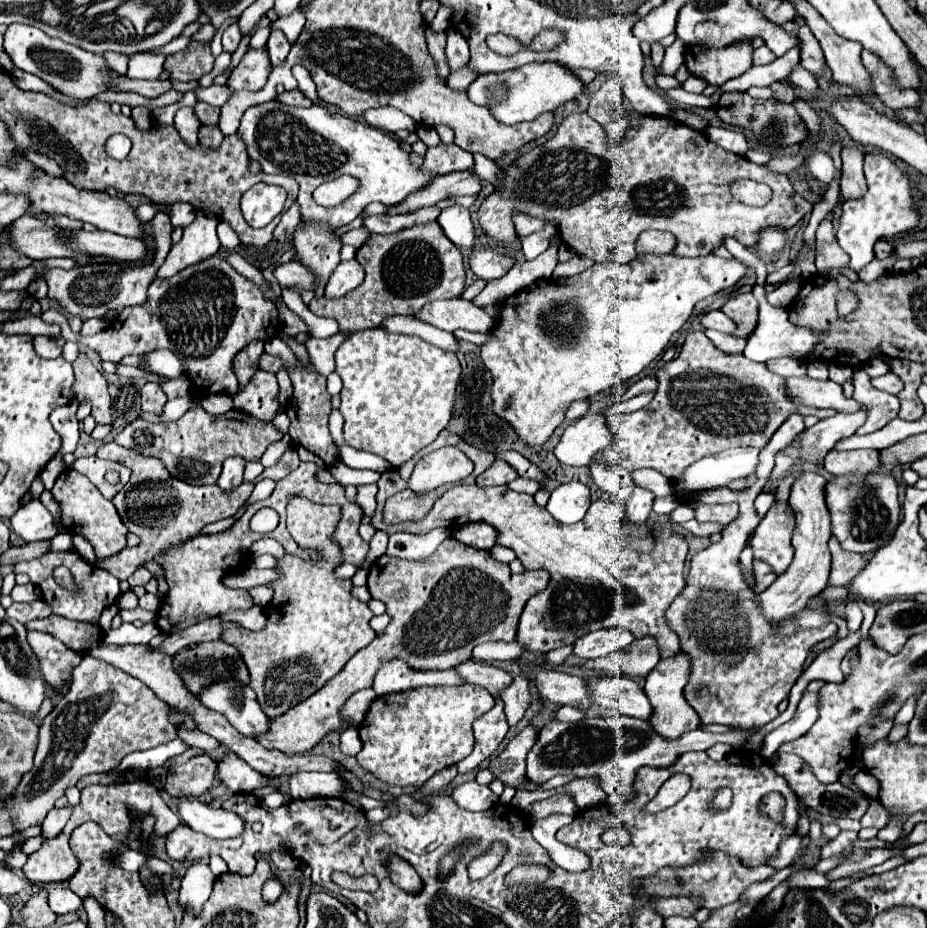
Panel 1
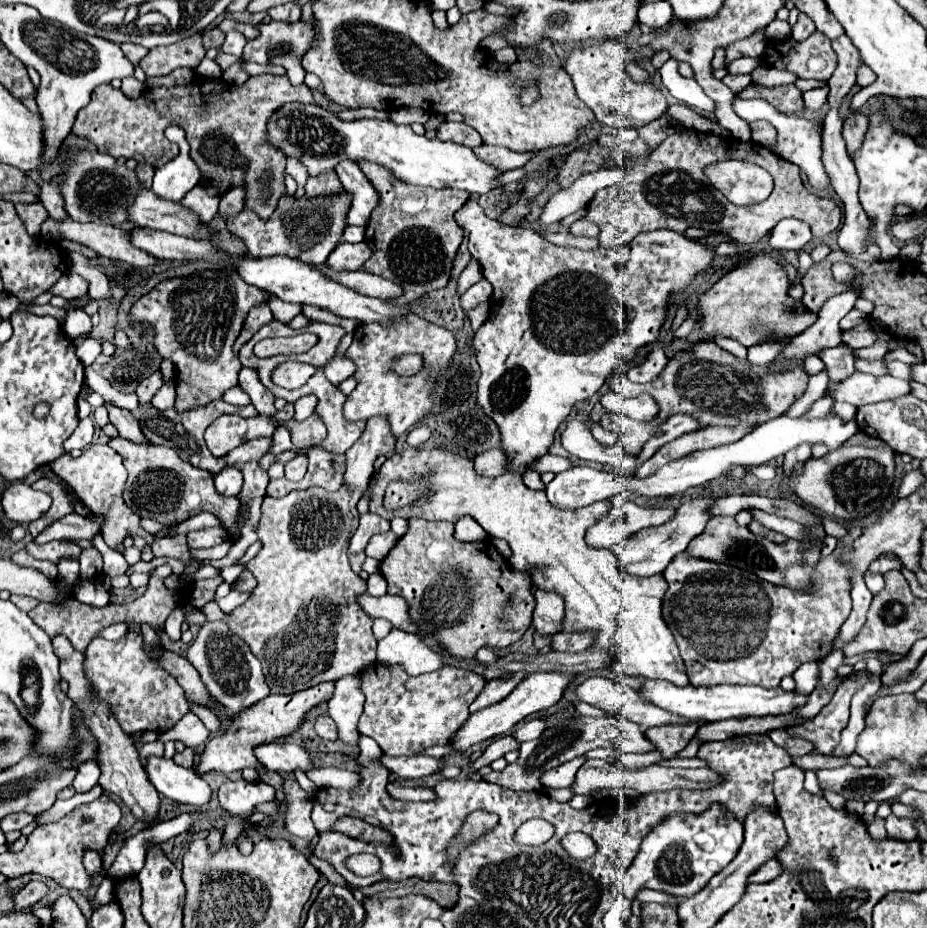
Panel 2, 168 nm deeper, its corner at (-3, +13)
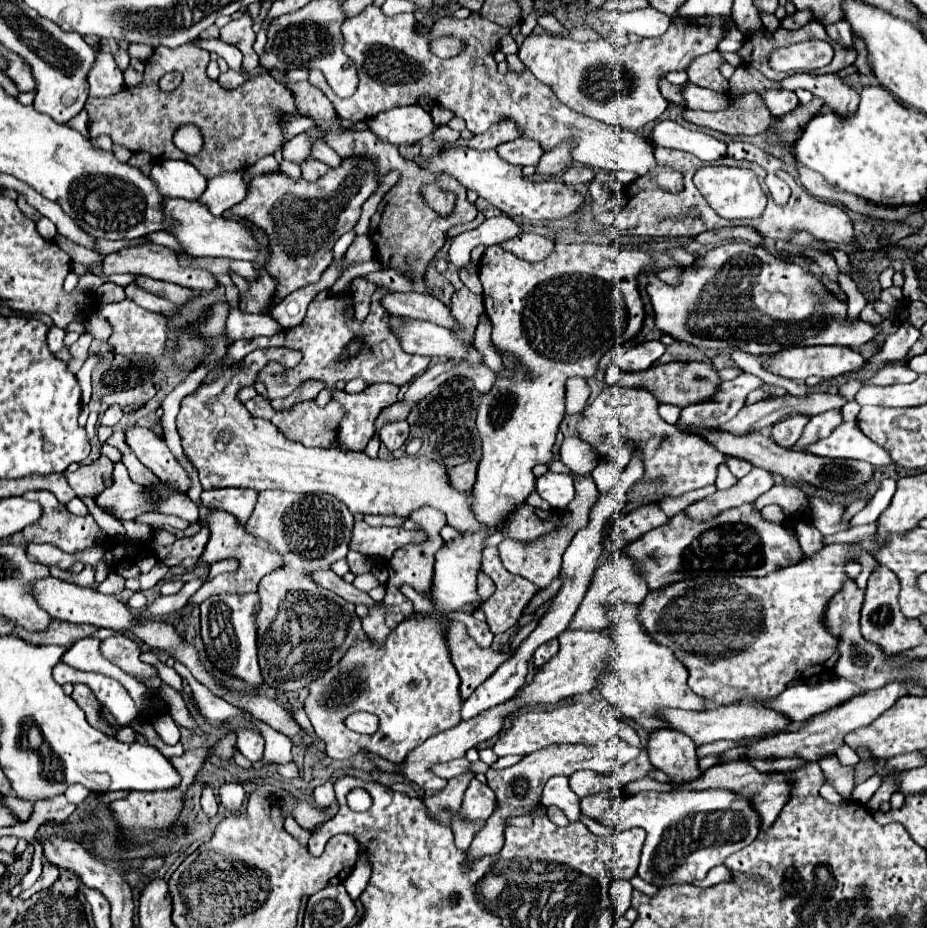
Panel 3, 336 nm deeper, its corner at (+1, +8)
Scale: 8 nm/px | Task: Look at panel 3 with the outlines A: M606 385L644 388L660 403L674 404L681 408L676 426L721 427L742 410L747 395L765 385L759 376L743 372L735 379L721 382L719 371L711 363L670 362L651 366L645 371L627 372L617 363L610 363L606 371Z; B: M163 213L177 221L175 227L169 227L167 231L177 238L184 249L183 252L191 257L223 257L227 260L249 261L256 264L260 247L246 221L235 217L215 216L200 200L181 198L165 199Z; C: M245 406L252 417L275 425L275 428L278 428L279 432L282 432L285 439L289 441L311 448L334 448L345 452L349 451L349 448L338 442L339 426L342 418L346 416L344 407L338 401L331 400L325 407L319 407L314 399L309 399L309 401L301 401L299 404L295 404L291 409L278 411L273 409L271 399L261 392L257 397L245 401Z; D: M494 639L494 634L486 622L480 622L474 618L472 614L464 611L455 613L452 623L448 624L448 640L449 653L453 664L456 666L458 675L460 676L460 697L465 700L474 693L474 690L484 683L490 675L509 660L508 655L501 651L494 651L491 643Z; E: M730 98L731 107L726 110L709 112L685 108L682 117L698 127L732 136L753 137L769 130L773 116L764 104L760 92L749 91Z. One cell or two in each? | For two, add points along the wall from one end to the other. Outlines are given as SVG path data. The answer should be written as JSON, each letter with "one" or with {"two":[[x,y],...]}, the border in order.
{"A":{"two":[[721,382],[712,395],[687,404],[683,408]]},"B":"one","C":"one","D":{"two":[[453,619],[460,620],[465,625],[467,632],[480,646],[489,647]]},"E":"one"}

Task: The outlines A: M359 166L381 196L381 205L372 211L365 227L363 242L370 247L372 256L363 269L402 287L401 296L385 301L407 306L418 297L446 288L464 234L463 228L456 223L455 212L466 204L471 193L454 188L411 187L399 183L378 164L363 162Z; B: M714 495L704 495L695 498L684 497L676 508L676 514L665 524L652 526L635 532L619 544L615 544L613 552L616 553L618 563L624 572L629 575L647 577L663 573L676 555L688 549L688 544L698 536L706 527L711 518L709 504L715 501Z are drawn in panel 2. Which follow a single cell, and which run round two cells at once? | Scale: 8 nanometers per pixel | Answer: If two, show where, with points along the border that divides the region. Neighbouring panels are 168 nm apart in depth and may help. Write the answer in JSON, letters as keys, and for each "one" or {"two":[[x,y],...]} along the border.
{"A":"one","B":"one"}

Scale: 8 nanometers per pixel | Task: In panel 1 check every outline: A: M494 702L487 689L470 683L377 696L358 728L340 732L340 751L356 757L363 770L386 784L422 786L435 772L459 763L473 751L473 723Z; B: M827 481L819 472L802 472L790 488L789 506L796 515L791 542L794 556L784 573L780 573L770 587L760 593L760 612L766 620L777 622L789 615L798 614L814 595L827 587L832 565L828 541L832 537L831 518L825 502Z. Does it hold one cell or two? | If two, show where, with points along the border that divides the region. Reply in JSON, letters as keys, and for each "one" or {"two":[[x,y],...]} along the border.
{"A":{"two":[[358,728],[361,748],[356,756]]},"B":"one"}

